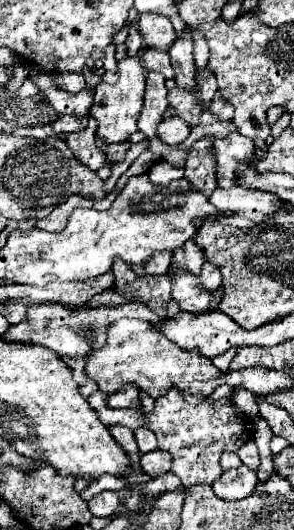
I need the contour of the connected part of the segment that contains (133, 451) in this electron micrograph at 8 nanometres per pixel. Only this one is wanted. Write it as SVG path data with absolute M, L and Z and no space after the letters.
M112 426L110 428L110 434L114 436L114 440L128 452L130 460L132 460L132 468L140 468L140 450L136 446L136 440L134 440L134 432L126 426Z

